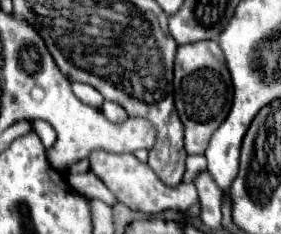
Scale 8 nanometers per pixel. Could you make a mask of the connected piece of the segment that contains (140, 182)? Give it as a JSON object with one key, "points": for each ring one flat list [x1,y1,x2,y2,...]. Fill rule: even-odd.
{"points":[[94,150,88,156,90,160,90,170,94,170,94,174,98,174,98,178,102,178,102,182,106,182,106,186,110,186,110,190,114,190,116,198,130,206,132,210,144,212,144,214,160,214,164,210,178,210,178,212,186,212,194,202,198,202,198,192,194,184,178,184,178,186,166,186,162,180,158,180,158,176,150,170,148,164,142,164,134,154,114,154,114,152,106,152,106,150]]}

